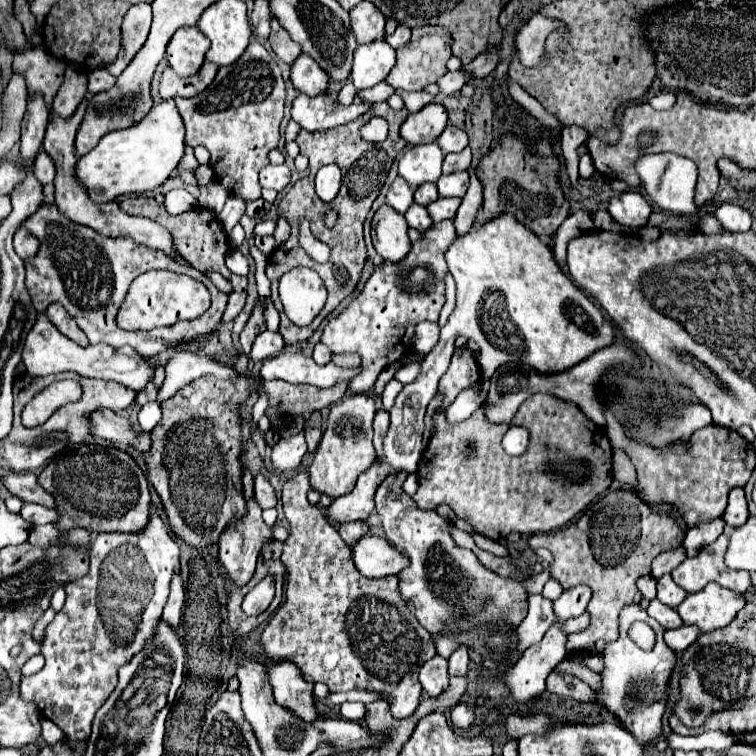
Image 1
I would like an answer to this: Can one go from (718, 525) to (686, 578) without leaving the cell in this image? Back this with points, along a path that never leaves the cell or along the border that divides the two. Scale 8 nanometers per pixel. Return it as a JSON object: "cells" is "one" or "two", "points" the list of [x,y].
{"cells":"two","points":[[686,557],[697,556],[697,554],[705,546],[709,546],[709,544],[715,542],[715,540],[717,540],[717,538],[722,533],[726,532]]}

